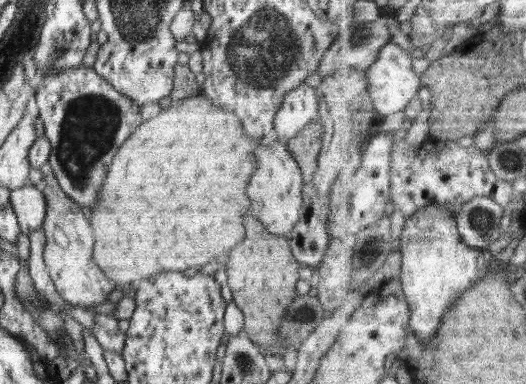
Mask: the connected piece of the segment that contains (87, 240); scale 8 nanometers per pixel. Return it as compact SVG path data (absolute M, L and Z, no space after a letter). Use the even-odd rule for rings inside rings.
M49 166L43 169L43 173L42 193L47 203L47 215L44 217L42 226L45 235L43 259L55 289L71 305L86 308L105 303L108 294L113 291L114 287L93 260L94 237L90 220L86 219L81 205L61 190L61 186Z

